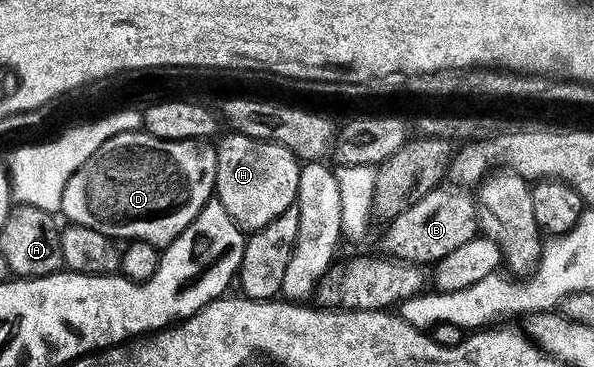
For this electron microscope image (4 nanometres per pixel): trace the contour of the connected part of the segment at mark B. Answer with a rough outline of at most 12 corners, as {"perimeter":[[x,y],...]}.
{"perimeter":[[443,185],[389,224],[387,256],[437,265],[479,238],[479,200]]}

